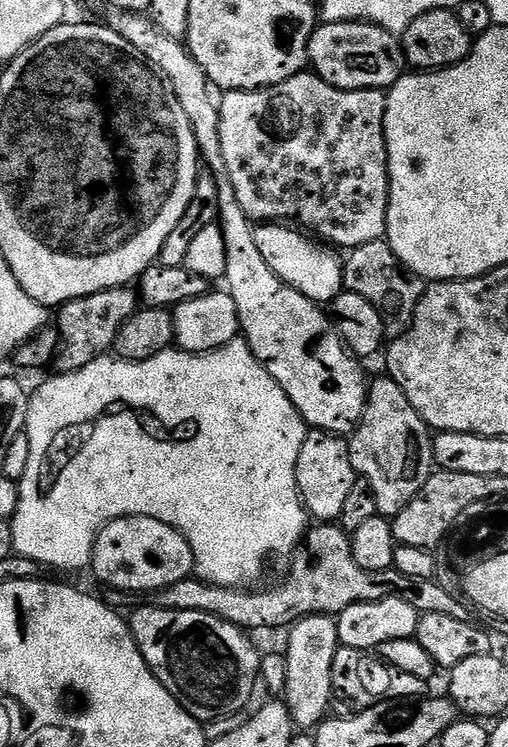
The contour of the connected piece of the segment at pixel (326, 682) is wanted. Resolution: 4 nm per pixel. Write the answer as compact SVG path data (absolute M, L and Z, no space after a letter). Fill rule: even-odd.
M328 614L304 616L291 625L288 634L288 652L284 656L286 690L282 700L288 706L293 725L300 730L312 730L329 715L328 703L334 697L332 666L334 654L340 644L336 621Z

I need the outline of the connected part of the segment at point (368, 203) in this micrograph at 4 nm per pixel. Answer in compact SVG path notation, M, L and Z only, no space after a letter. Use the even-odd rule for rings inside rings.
M305 70L273 88L224 92L218 103L222 162L226 162L226 174L230 174L234 194L238 194L238 206L246 210L249 220L291 222L309 233L317 232L312 234L343 250L385 239L388 231L388 147L384 119L388 97L381 89L342 90Z

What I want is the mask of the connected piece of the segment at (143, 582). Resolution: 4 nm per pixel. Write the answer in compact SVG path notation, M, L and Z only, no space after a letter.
M123 516L110 521L99 534L96 544L90 553L90 572L93 572L104 584L117 588L120 592L149 592L155 594L163 588L174 586L174 582L182 582L193 575L194 565L192 551L186 538L178 530L174 530L166 522L158 518L145 516Z

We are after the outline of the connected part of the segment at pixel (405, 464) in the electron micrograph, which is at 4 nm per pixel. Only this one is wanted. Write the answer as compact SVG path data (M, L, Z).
M381 375L381 380L372 380L368 390L368 403L364 405L364 416L361 417L356 431L348 440L350 462L357 477L370 482L374 490L376 510L379 515L391 518L396 515L401 503L400 495L404 492L404 472L412 468L413 485L419 486L432 475L432 436L396 436L408 424L409 413L396 412L398 389L391 376Z

